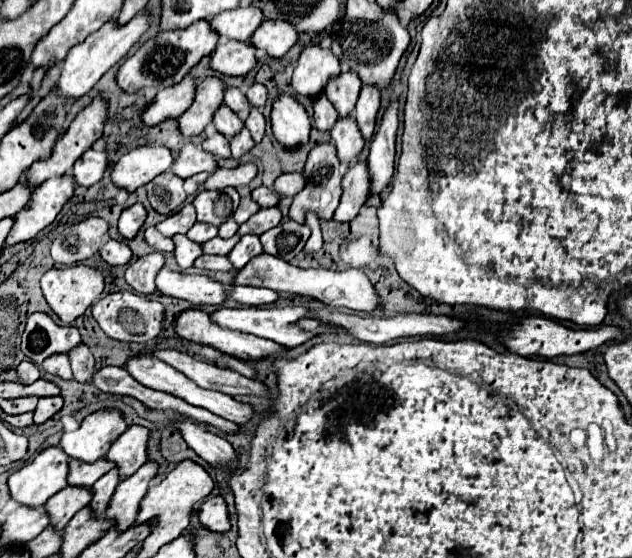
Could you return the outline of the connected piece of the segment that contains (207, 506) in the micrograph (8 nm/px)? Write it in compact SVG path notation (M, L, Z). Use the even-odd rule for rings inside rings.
M222 497L206 499L198 509L198 519L200 519L200 525L208 531L224 533L230 529L228 511L226 511L226 503Z

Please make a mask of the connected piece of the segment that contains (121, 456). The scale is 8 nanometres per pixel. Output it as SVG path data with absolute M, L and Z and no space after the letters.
M132 425L110 447L106 459L116 465L120 481L134 475L146 463L146 443L148 443L148 429Z

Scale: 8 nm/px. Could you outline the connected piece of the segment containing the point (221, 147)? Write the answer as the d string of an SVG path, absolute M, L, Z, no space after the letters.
M216 133L214 137L208 137L202 143L202 147L204 147L204 151L212 153L214 157L224 157L224 159L230 157L230 143L228 143L228 139L222 133Z

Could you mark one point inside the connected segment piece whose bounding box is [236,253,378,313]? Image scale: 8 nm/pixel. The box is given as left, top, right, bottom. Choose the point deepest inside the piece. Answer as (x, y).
(351, 288)

